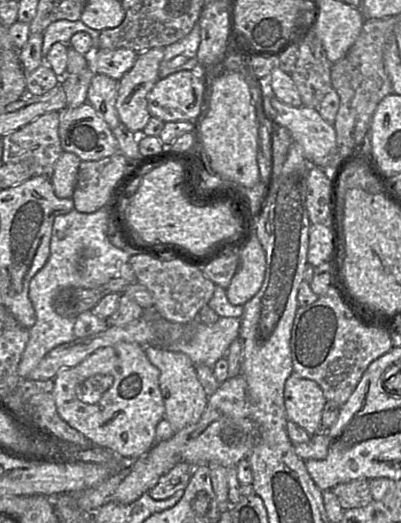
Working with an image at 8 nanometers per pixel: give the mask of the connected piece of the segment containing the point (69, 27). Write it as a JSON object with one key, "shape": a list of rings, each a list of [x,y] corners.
{"shape":[[[58,20],[51,23],[43,32],[42,56],[45,58],[51,46],[57,42],[68,43],[71,37],[78,33],[88,33],[93,41],[94,50],[99,47],[100,32],[86,26],[82,21]]]}

